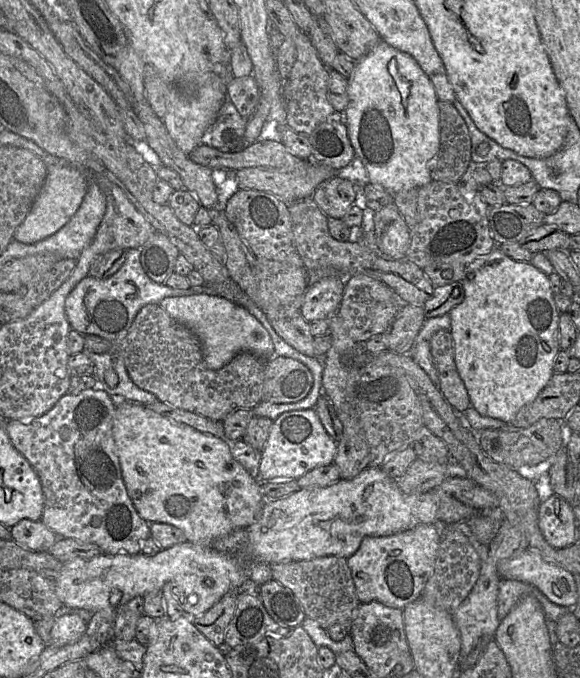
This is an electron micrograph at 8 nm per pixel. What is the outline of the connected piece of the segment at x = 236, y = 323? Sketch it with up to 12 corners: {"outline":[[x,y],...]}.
{"outline":[[220,296],[159,305],[200,340],[219,370],[241,352],[274,359],[272,340],[245,308]]}

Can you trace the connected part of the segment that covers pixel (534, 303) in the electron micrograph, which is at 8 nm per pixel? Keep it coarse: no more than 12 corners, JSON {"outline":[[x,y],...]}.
{"outline":[[495,247],[448,313],[472,408],[511,423],[554,374],[550,280]]}

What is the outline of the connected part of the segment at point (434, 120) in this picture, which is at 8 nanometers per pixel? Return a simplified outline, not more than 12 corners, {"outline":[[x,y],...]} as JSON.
{"outline":[[383,40],[340,113],[369,182],[432,181],[438,98]]}

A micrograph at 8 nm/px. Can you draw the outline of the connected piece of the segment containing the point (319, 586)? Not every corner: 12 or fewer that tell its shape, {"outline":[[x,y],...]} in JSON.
{"outline":[[347,558],[271,565],[334,641],[360,604]]}

